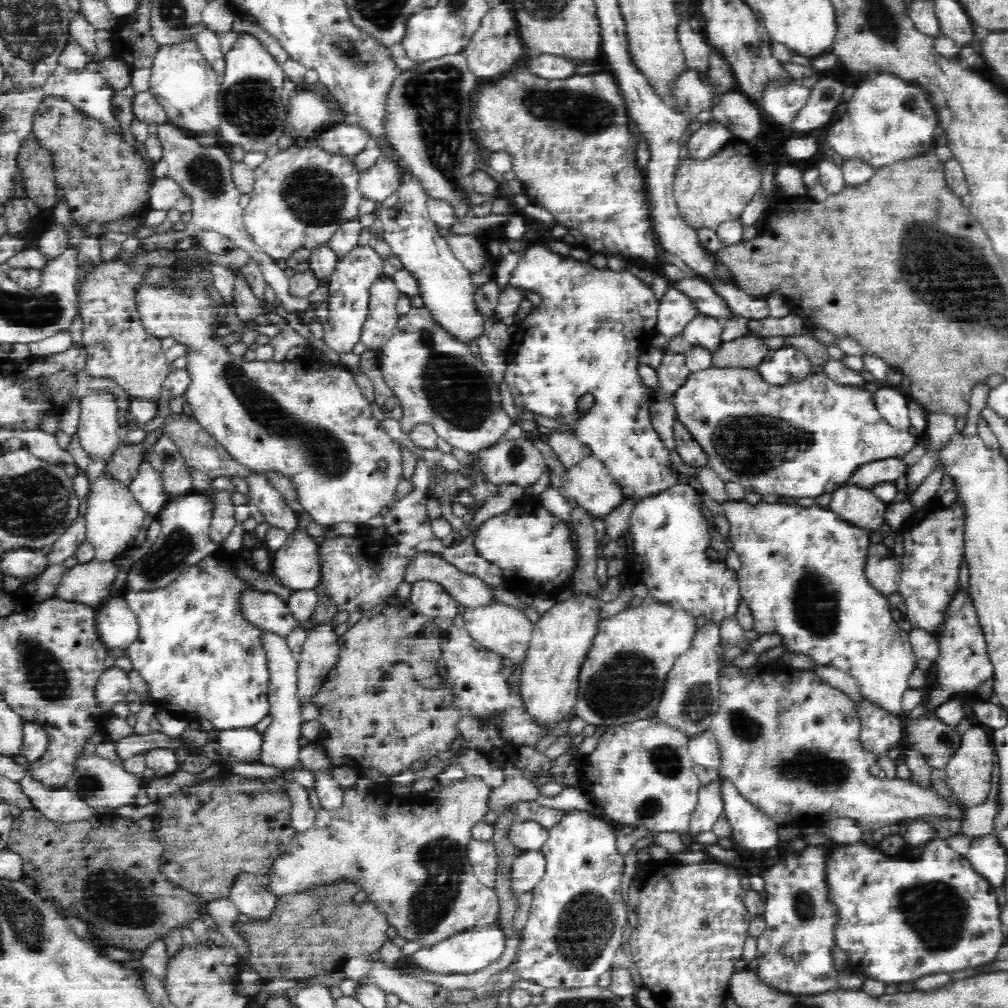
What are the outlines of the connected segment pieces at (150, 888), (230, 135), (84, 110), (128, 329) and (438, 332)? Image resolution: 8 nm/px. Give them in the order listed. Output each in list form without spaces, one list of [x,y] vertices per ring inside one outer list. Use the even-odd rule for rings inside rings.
[[[35,807],[32,810],[20,810],[15,812],[15,819],[12,823],[12,830],[6,845],[6,849],[10,852],[16,852],[21,856],[23,862],[23,875],[32,878],[38,883],[38,888],[46,890],[48,901],[54,900],[60,902],[62,910],[74,918],[79,918],[83,922],[92,922],[94,926],[88,924],[91,933],[95,936],[100,936],[102,942],[110,944],[110,947],[115,947],[126,952],[142,952],[150,942],[158,937],[166,938],[168,932],[175,931],[176,928],[182,929],[187,926],[190,919],[198,919],[200,917],[200,898],[180,887],[178,884],[166,879],[166,876],[161,872],[160,857],[162,854],[161,844],[155,838],[156,834],[146,832],[135,821],[130,818],[121,818],[116,816],[111,811],[104,814],[96,814],[90,818],[79,821],[54,821],[43,816]]]
[[[236,32],[230,52],[224,54],[223,80],[217,96],[220,140],[247,150],[268,150],[284,134],[287,107],[282,105],[284,71],[252,34]]]
[[[58,65],[43,84],[46,96],[55,96],[59,99],[72,103],[84,116],[93,118],[106,132],[116,136],[124,136],[122,124],[118,122],[117,113],[114,113],[112,98],[114,98],[114,88],[108,84],[108,80],[101,73],[92,70],[92,66],[79,69],[69,69]]]
[[[160,249],[139,257],[136,263],[124,265],[116,260],[103,262],[82,284],[78,311],[82,317],[82,347],[85,351],[83,369],[92,378],[111,380],[128,397],[159,400],[162,381],[168,376],[168,360],[160,345],[161,339],[146,332],[135,302],[136,286],[150,266],[177,264],[174,251]]]
[[[412,307],[403,315],[392,339],[378,350],[385,383],[402,406],[402,432],[408,434],[418,423],[432,424],[442,440],[469,454],[498,444],[513,420],[502,410],[498,386],[486,365],[436,325],[428,309]]]

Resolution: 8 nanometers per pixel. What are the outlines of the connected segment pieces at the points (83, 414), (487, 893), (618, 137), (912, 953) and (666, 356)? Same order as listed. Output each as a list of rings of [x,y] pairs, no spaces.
[[[90,388],[79,400],[77,436],[83,450],[107,463],[120,444],[119,402],[108,388]]]
[[[467,775],[464,780],[440,787],[440,794],[428,802],[414,802],[414,798],[410,798],[410,808],[406,798],[395,798],[382,788],[375,787],[364,794],[354,790],[354,787],[346,788],[338,810],[316,810],[312,828],[296,833],[288,848],[276,857],[269,873],[268,889],[279,897],[304,892],[310,887],[337,883],[356,885],[386,915],[389,926],[398,931],[397,936],[407,942],[418,942],[420,948],[432,948],[461,931],[493,925],[499,919],[500,912],[497,894],[474,877],[467,855],[468,843],[473,839],[472,826],[484,820],[490,810],[492,788],[475,775]]]
[[[529,70],[514,71],[510,78],[498,80],[494,86],[486,86],[481,83],[474,96],[473,113],[478,115],[481,122],[481,128],[476,132],[480,136],[478,146],[485,147],[492,152],[506,152],[512,158],[512,172],[523,185],[523,191],[530,198],[532,204],[538,204],[542,208],[548,208],[552,216],[560,222],[560,226],[566,228],[578,228],[586,236],[586,244],[592,250],[608,250],[608,252],[620,252],[626,258],[642,258],[646,262],[656,262],[656,268],[660,270],[658,252],[656,252],[656,240],[654,240],[654,229],[650,223],[652,208],[646,204],[646,183],[645,173],[636,165],[637,139],[633,138],[636,134],[630,132],[628,128],[629,116],[625,106],[624,99],[621,97],[618,85],[612,74],[573,74],[562,80],[546,80],[540,76],[531,73]]]
[[[944,838],[934,840],[926,845],[924,851],[918,858],[912,858],[908,854],[896,854],[896,856],[884,856],[882,850],[874,852],[870,850],[870,845],[864,842],[831,846],[830,854],[825,860],[824,866],[825,902],[835,906],[835,923],[833,924],[833,935],[835,945],[844,950],[848,956],[848,969],[851,972],[859,973],[868,979],[877,980],[888,984],[904,984],[904,982],[914,982],[920,980],[922,976],[930,974],[964,972],[965,969],[974,968],[989,963],[1002,944],[1006,941],[1001,933],[1001,922],[999,919],[1000,909],[997,903],[997,895],[994,889],[984,881],[971,867],[968,859],[956,854],[947,844]]]
[[[672,350],[664,351],[656,372],[660,388],[669,398],[674,398],[675,393],[691,374],[690,368],[686,365],[685,355],[674,353]]]

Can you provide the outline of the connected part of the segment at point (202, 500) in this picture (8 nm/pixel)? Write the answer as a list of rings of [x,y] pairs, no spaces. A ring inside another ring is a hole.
[[[196,492],[168,500],[156,517],[161,524],[161,534],[149,552],[128,569],[122,593],[162,588],[184,572],[185,568],[198,564],[203,558],[212,555],[212,552],[222,549],[222,544],[214,543],[209,536],[213,508],[212,498]]]

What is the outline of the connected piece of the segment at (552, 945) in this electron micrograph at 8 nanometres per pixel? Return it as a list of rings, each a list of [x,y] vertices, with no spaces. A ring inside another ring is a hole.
[[[578,810],[564,812],[564,816],[559,821],[556,821],[552,828],[547,829],[548,836],[540,850],[544,855],[546,870],[542,880],[532,890],[533,900],[529,909],[528,919],[526,924],[524,924],[524,928],[522,928],[522,940],[520,940],[520,944],[517,944],[515,950],[516,963],[514,967],[516,971],[514,973],[518,978],[530,980],[530,982],[540,984],[542,988],[547,989],[577,989],[602,984],[610,970],[614,968],[612,958],[614,958],[616,951],[622,948],[620,946],[622,944],[622,933],[627,924],[627,913],[622,901],[622,892],[620,891],[625,867],[624,857],[616,849],[617,833],[612,829],[612,823],[601,816],[596,818],[595,814],[581,813]]]

